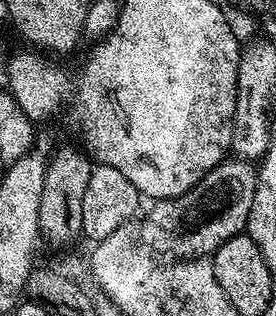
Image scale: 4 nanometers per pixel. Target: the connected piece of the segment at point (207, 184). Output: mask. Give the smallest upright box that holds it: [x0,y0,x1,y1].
[141,159,258,261]

